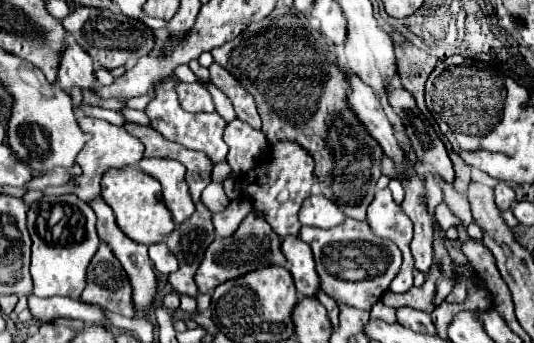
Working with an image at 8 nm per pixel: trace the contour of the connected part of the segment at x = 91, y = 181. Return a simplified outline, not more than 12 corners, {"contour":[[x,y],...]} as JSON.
{"contour":[[81,117],[89,141],[77,155],[83,173],[73,187],[46,195],[91,201],[107,169],[143,159],[143,143],[123,127]]}

